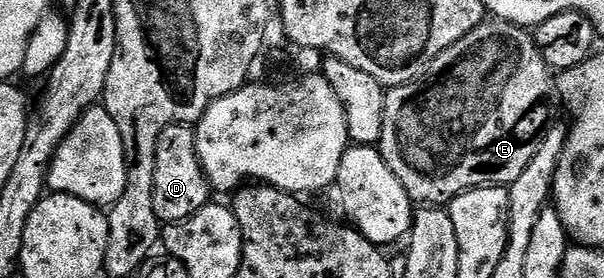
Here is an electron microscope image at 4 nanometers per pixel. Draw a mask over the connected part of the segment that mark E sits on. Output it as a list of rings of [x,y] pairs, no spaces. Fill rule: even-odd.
[[[498,19],[484,20],[483,24],[477,26],[473,31],[469,31],[469,35],[465,35],[465,39],[461,39],[457,43],[453,43],[453,47],[441,51],[441,55],[437,55],[437,59],[433,59],[433,63],[419,80],[388,88],[386,94],[383,130],[377,148],[379,154],[385,159],[385,163],[389,163],[389,171],[393,171],[393,175],[397,175],[397,179],[401,179],[401,187],[405,187],[412,202],[423,207],[446,206],[457,195],[470,189],[479,189],[482,185],[510,187],[521,175],[521,171],[525,171],[525,167],[529,167],[533,155],[537,155],[537,147],[541,147],[541,143],[545,143],[545,135],[549,135],[549,131],[556,125],[558,117],[555,116],[558,115],[559,109],[561,110],[556,74],[547,65],[534,36],[522,25],[514,25]]]

